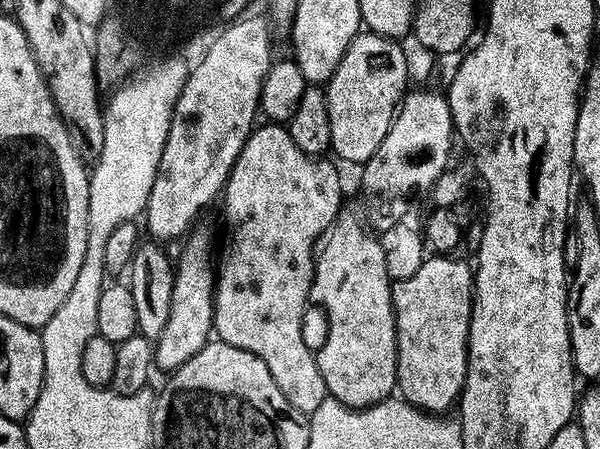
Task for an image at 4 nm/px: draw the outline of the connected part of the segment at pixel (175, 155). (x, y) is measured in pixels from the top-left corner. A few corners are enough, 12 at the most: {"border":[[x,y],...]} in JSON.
{"border":[[263,16],[189,72],[146,210],[183,238],[221,196],[274,60]]}

